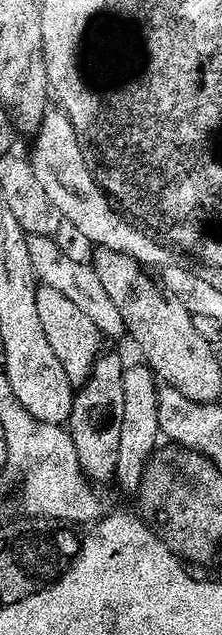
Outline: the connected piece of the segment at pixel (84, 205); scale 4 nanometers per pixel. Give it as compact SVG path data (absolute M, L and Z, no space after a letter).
M47 112L33 141L34 150L29 150L28 153L32 171L36 171L36 179L40 179L44 192L54 204L55 214L61 220L73 223L84 235L88 235L88 239L92 239L92 243L99 249L123 253L147 267L171 264L171 250L157 236L151 235L145 228L123 216L112 204L106 190L99 185L94 170L90 168L90 162L78 141L74 124L68 120L65 113Z

